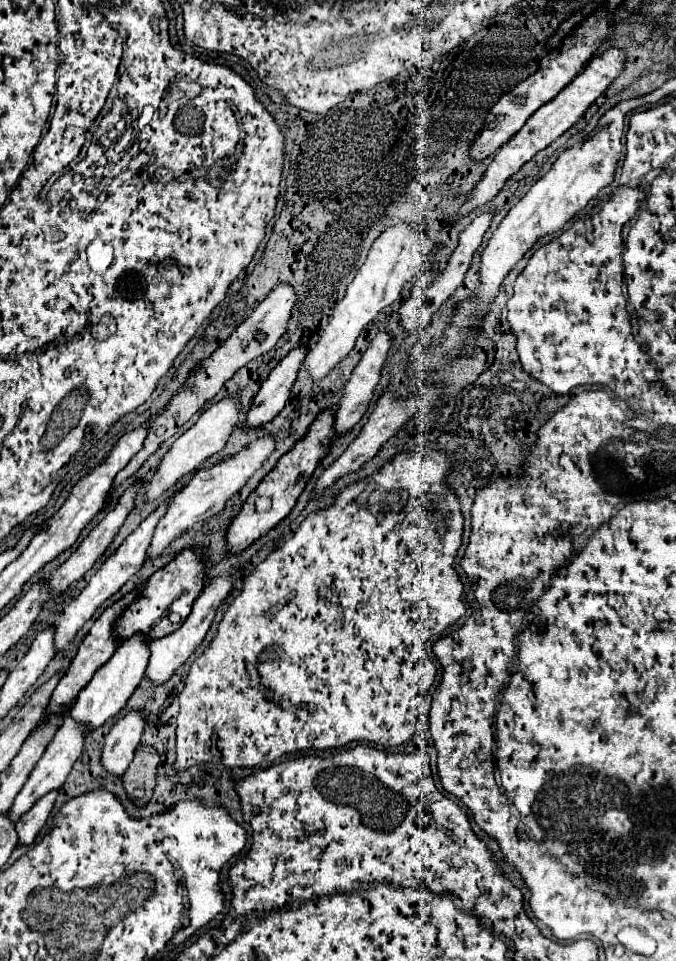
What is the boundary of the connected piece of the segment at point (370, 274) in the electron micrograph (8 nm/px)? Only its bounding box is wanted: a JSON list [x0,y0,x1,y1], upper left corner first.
[303,224,433,380]

